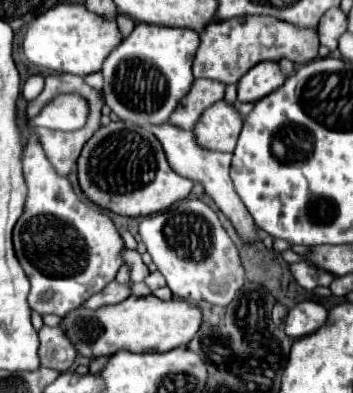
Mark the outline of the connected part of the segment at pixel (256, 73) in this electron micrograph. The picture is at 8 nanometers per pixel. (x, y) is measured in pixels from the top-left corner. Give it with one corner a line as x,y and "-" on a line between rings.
260,62
238,80
238,102
258,102
278,90
286,80
278,62

